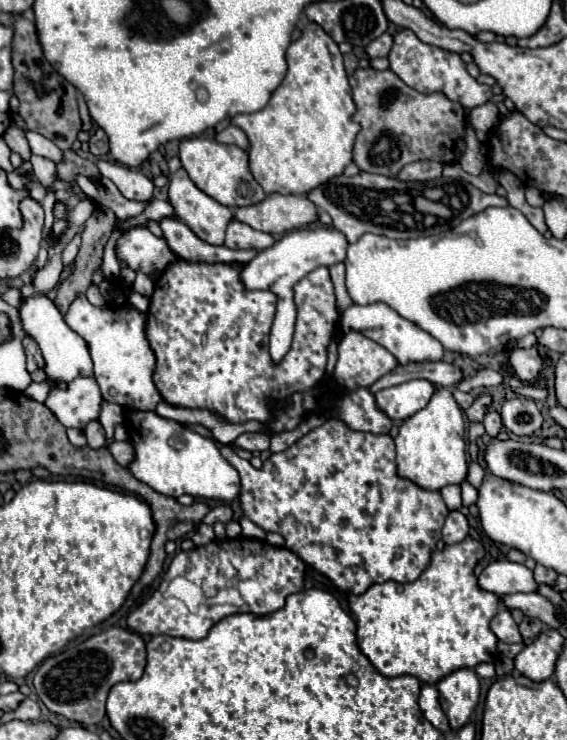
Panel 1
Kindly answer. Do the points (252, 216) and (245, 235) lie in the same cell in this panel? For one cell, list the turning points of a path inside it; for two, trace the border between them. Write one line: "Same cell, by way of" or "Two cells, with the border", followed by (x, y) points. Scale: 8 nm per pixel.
Two cells, with the border (232, 219), (247, 224), (247, 226), (251, 226), (255, 230), (274, 235)

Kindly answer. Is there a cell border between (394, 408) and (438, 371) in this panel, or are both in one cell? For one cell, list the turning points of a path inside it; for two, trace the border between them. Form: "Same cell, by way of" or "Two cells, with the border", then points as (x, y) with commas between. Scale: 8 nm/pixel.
Two cells, with the border (374, 393), (383, 390), (383, 388), (398, 386), (399, 384), (409, 382), (409, 380), (416, 379), (428, 380), (436, 387)

